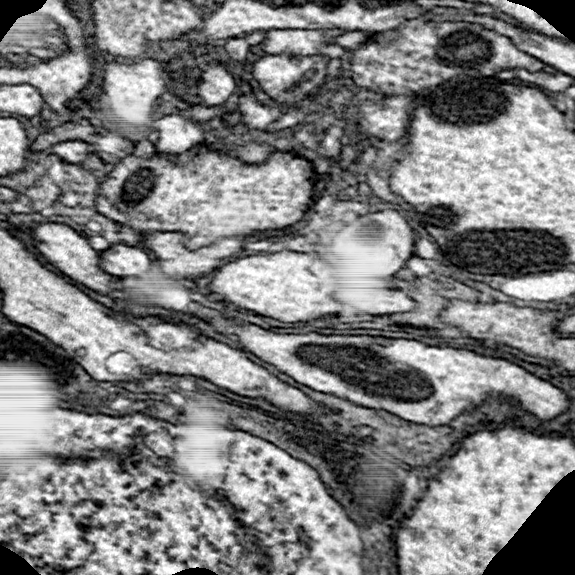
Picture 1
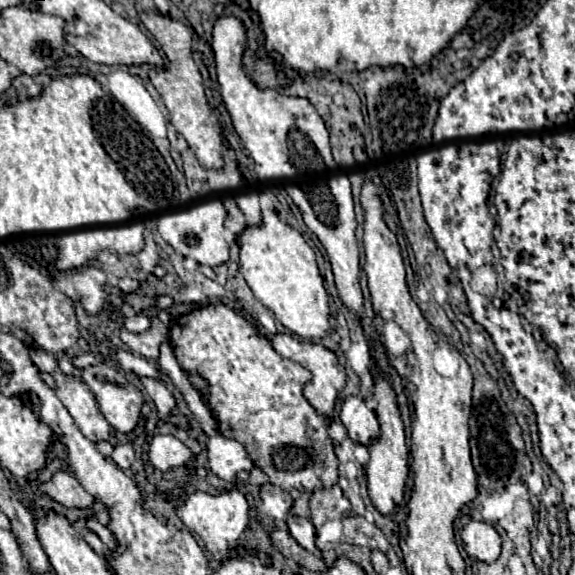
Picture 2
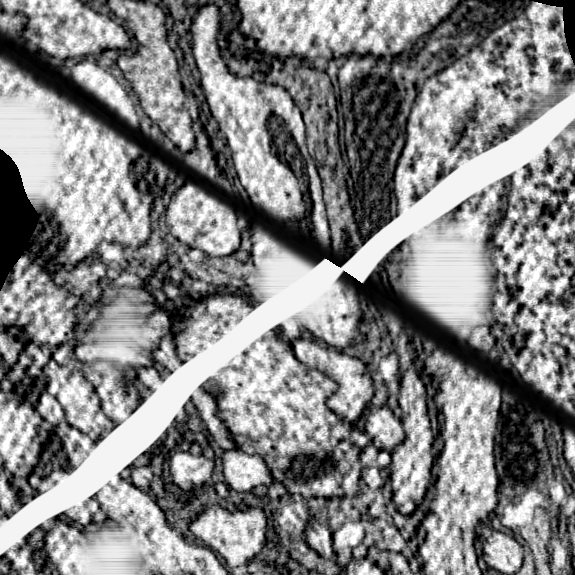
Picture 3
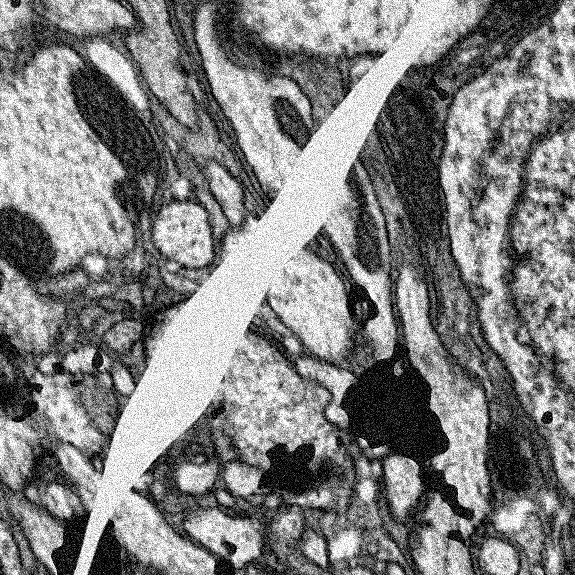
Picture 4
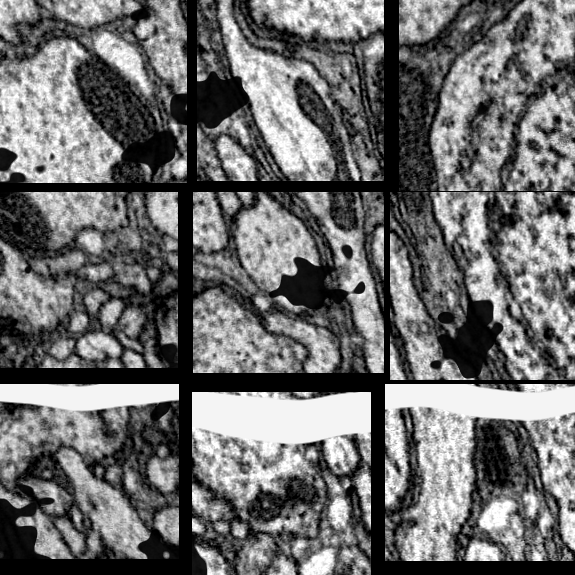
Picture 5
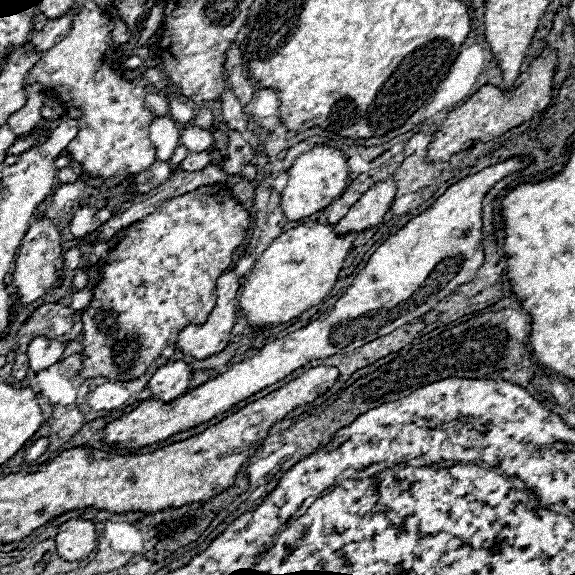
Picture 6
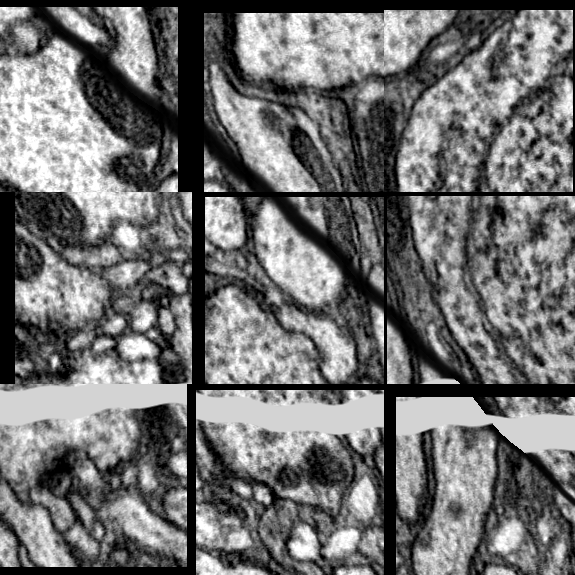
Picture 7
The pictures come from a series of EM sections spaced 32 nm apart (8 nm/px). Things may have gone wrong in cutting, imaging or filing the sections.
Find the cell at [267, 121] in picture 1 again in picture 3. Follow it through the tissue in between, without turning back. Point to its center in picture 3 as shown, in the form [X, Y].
[148, 376]

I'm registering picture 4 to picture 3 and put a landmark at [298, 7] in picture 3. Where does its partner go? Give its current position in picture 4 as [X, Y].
[307, 4]

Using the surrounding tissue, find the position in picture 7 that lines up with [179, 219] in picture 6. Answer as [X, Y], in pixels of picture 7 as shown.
[217, 355]

